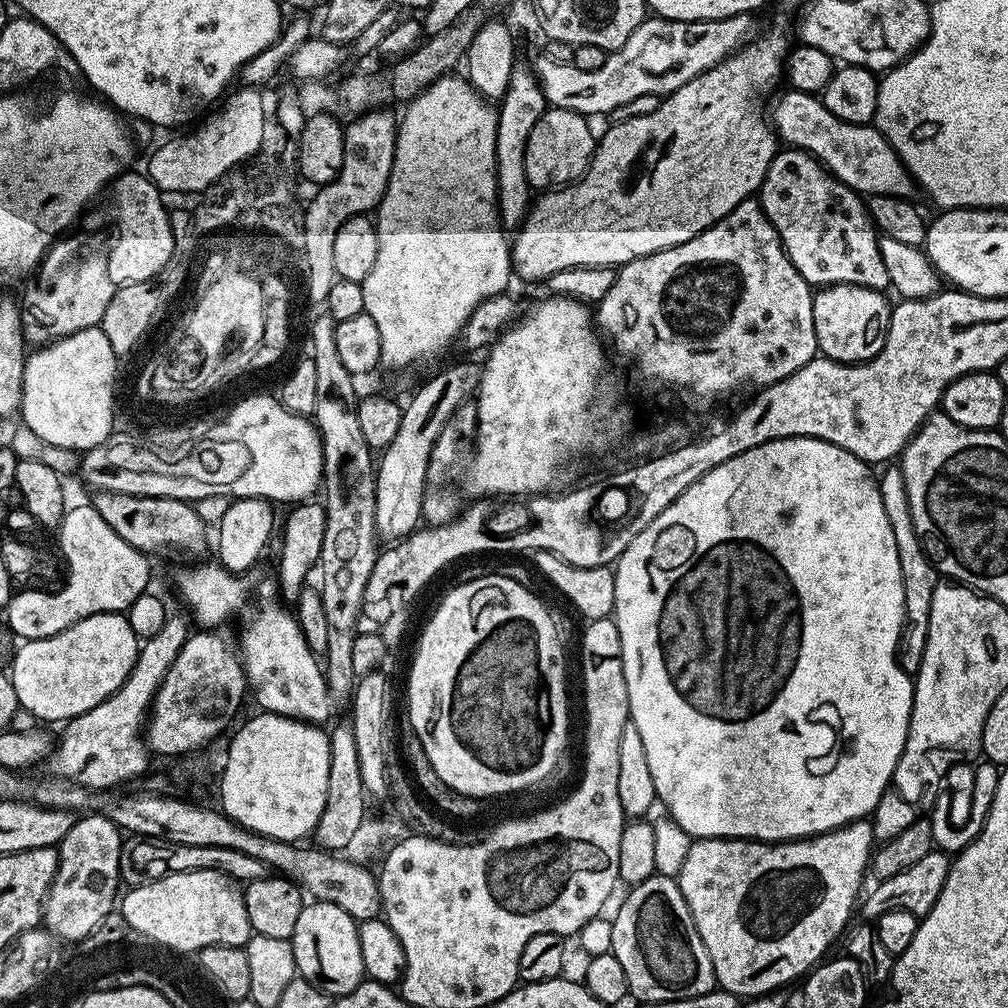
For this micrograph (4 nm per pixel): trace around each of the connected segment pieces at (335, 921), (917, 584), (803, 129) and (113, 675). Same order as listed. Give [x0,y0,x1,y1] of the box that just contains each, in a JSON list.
[[291,902,365,998],[878,466,938,646],[770,90,914,197],[10,612,141,722]]

